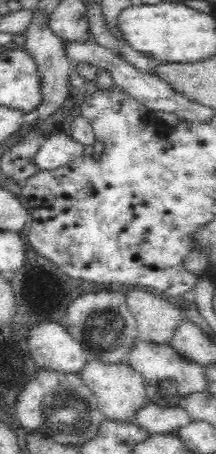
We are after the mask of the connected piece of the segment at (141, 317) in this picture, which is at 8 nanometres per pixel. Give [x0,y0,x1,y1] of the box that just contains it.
[126,288,187,345]

